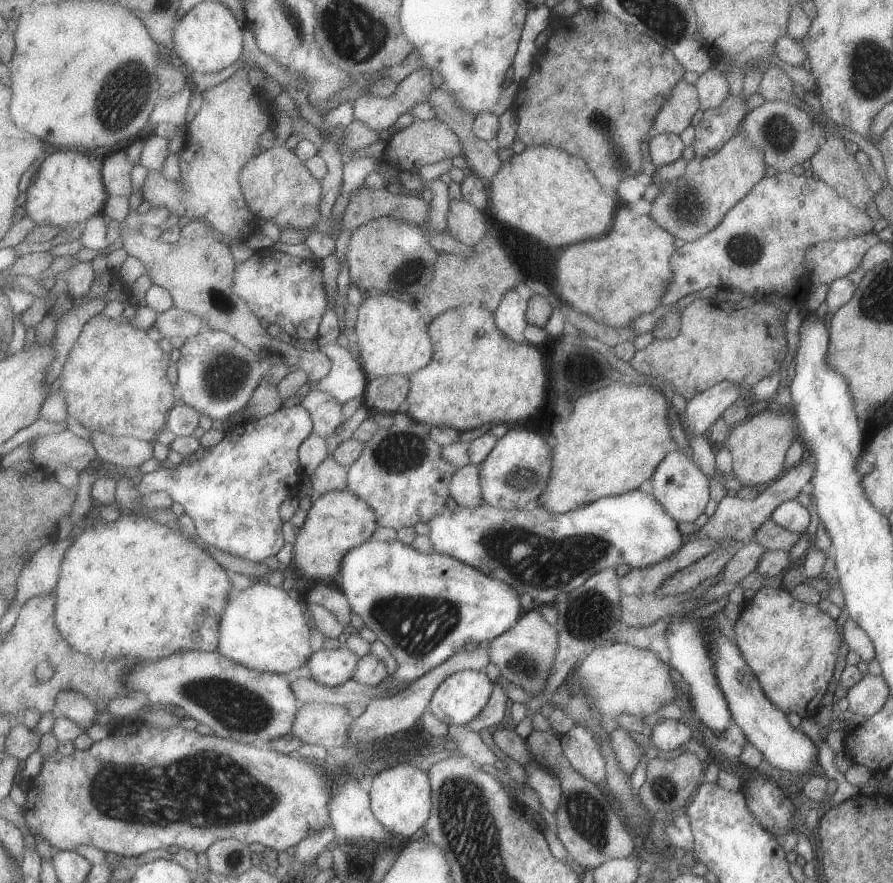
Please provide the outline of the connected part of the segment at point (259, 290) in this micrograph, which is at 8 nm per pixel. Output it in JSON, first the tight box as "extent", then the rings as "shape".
{"extent":[234,249,330,339],"shape":[[[276,249],[256,251],[244,264],[236,264],[234,282],[234,290],[270,327],[278,325],[294,338],[319,339],[322,322],[330,310],[330,300],[323,266],[316,260],[306,260]]]}

